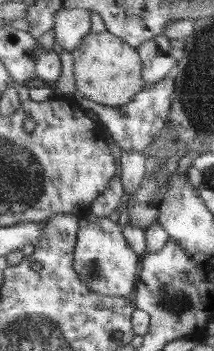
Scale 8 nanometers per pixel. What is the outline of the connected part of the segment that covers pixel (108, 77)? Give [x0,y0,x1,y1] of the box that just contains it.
[72,32,146,107]

